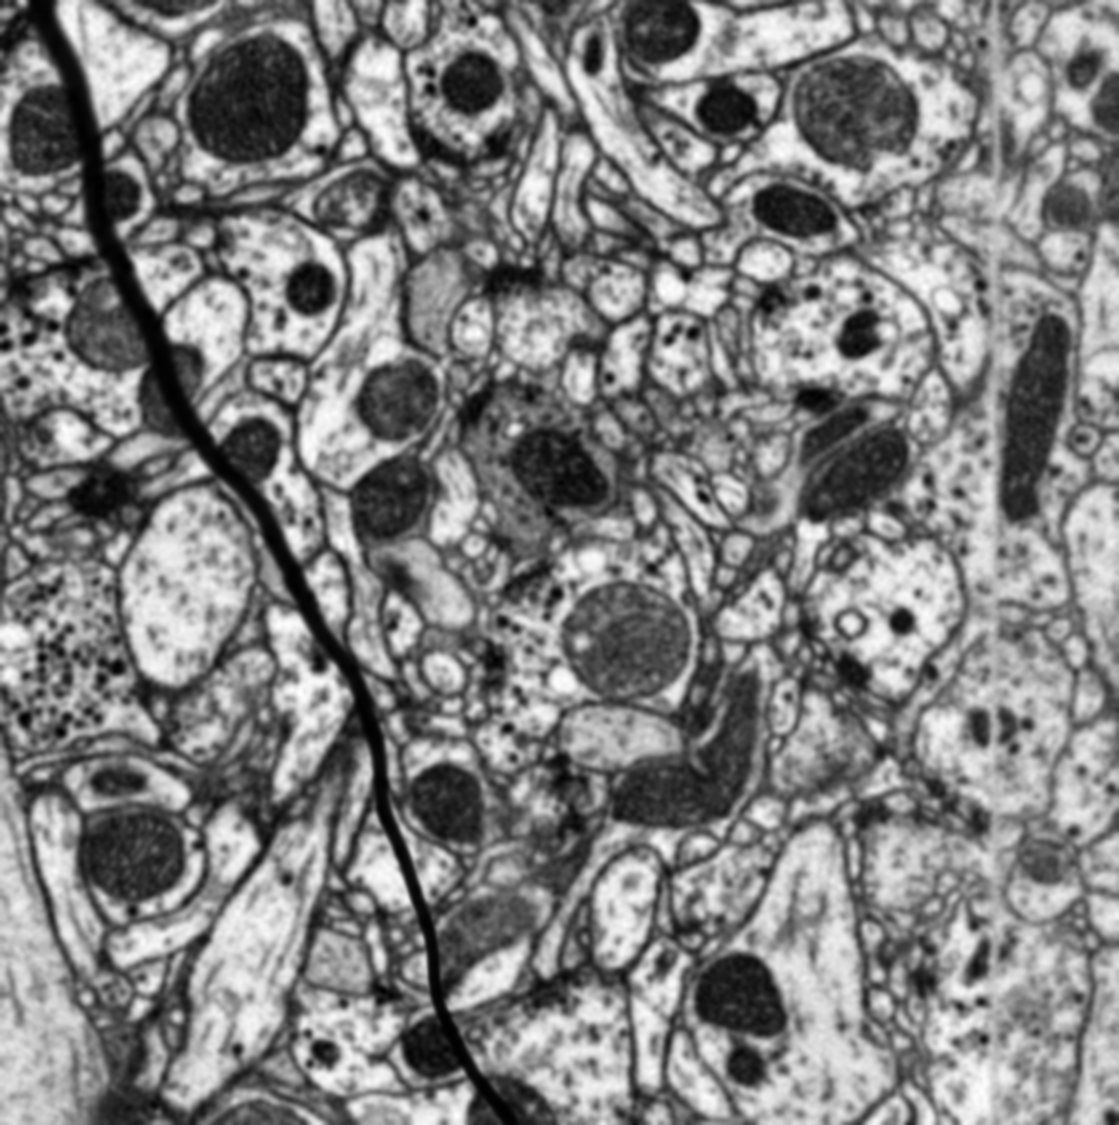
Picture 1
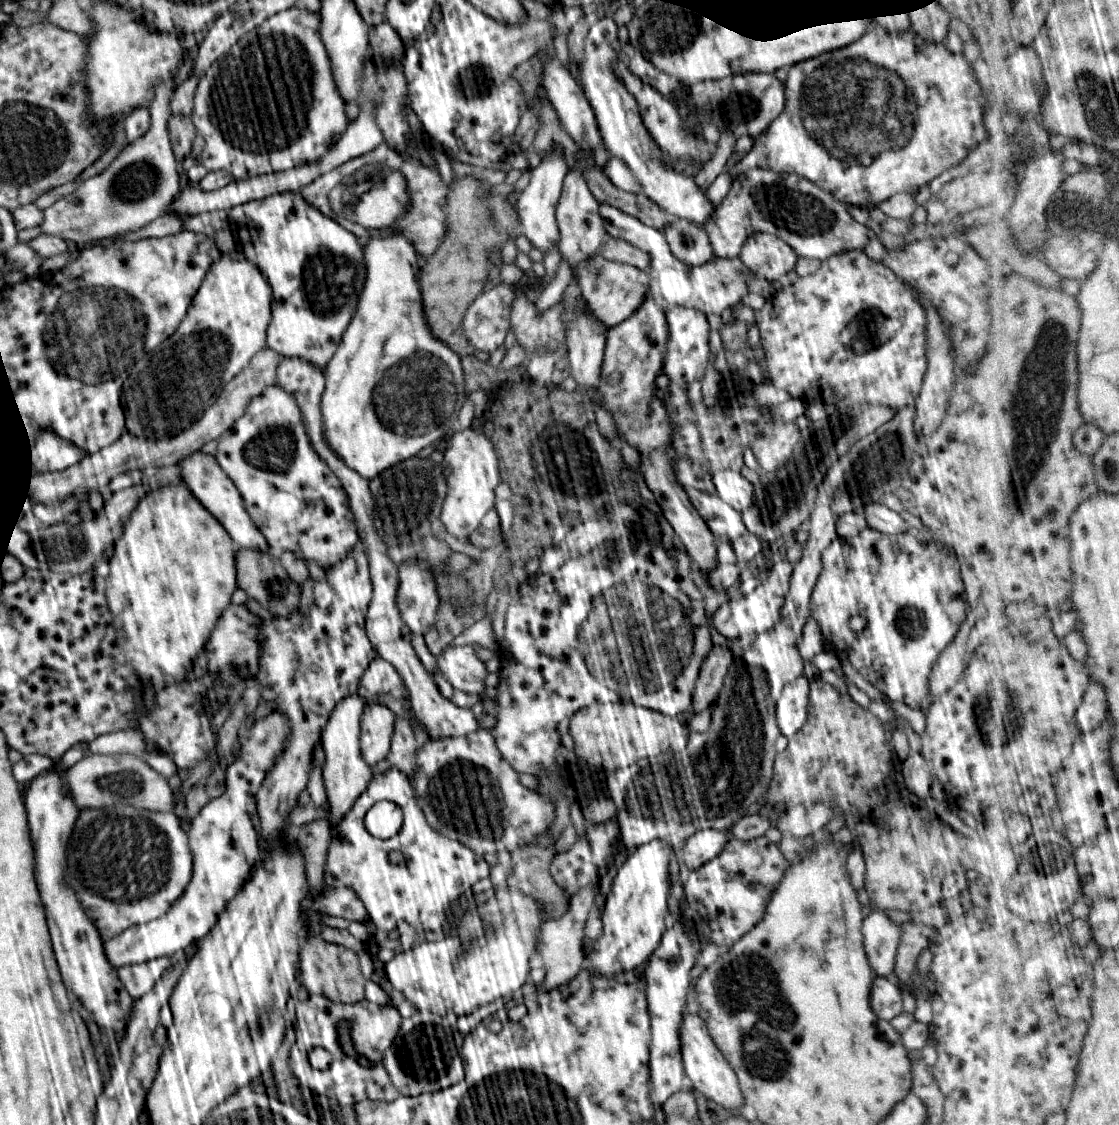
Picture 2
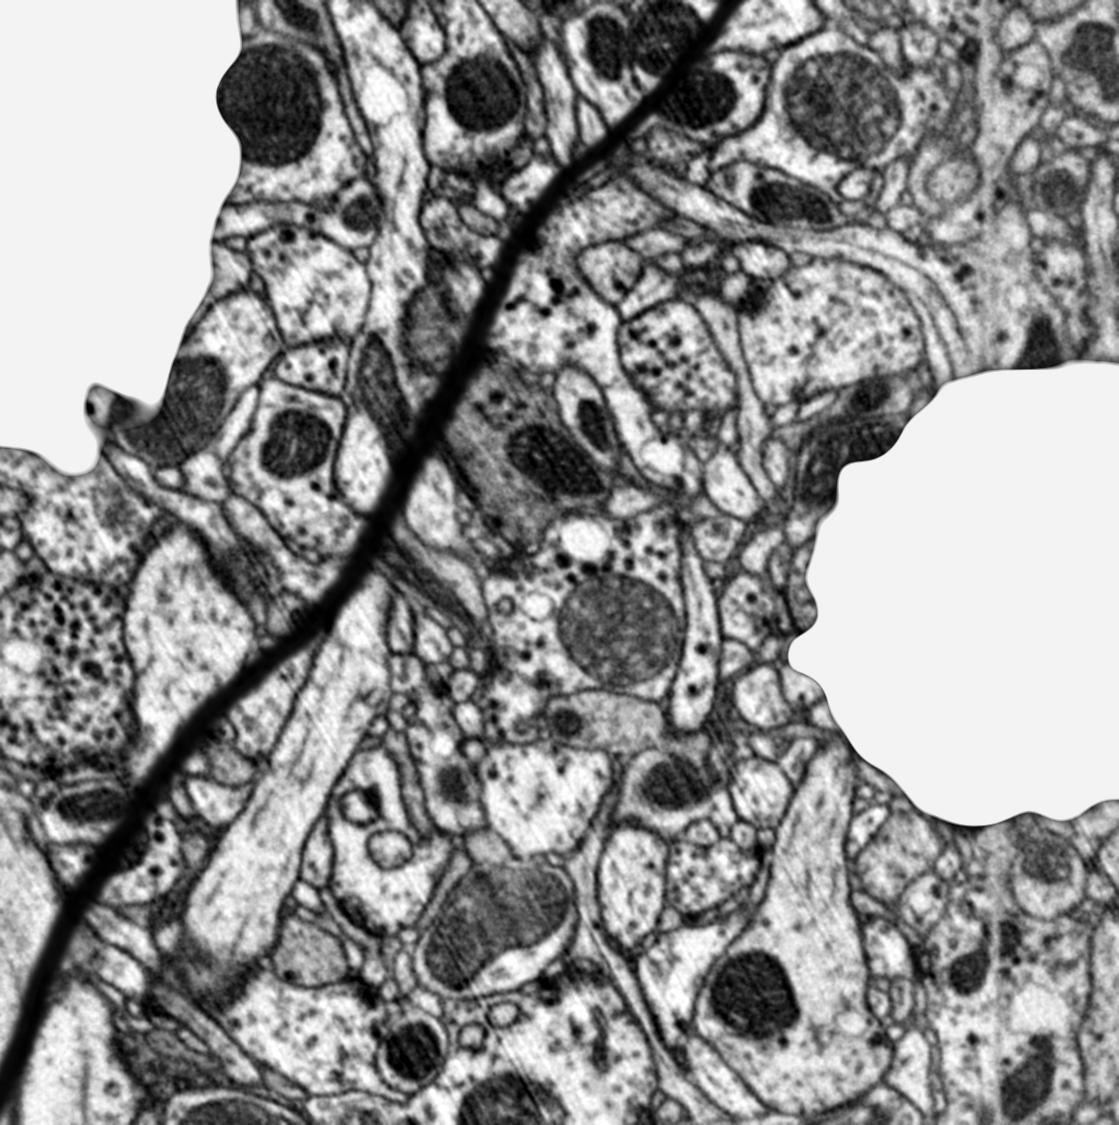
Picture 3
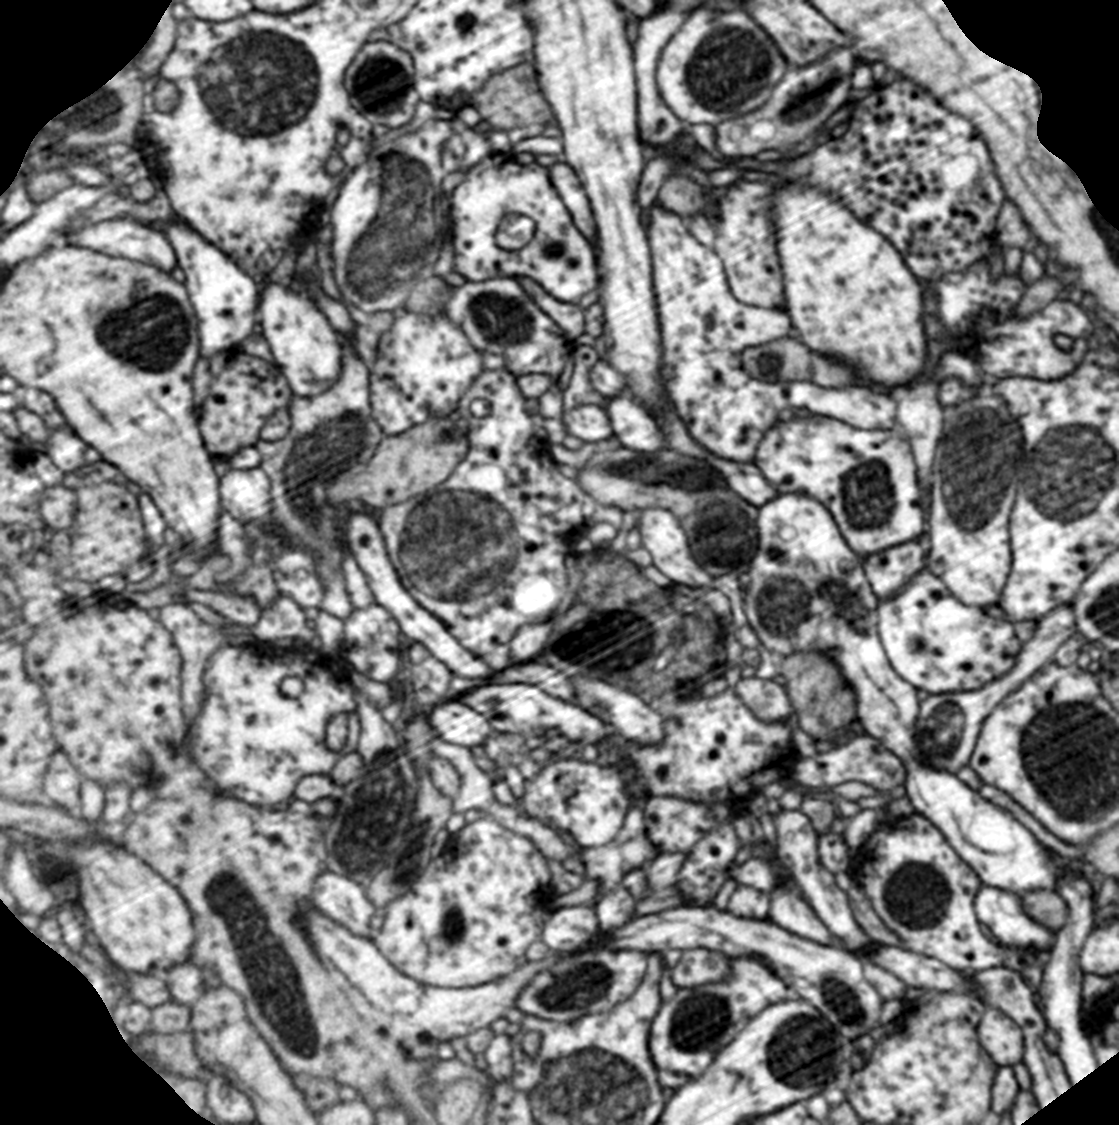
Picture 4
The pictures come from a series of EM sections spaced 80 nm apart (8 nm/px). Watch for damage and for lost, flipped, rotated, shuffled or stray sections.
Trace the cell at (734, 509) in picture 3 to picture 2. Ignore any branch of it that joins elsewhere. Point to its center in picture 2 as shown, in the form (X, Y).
(732, 486)

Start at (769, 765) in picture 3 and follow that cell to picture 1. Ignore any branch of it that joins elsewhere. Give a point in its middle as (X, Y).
(767, 811)

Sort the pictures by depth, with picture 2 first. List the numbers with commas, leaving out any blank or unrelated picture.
2, 1, 4, 3

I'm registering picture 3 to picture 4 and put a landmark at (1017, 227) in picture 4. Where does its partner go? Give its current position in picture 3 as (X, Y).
(6, 570)

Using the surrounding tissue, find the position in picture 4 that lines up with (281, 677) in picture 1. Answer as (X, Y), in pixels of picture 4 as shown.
(724, 288)

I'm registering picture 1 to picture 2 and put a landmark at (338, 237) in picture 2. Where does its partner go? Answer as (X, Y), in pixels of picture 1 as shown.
(328, 242)

